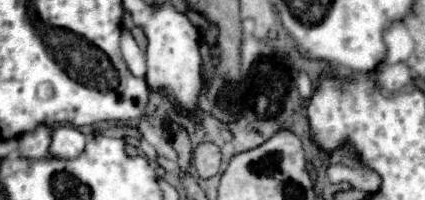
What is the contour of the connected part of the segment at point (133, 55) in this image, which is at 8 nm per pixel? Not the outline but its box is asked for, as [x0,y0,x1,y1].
[121,29,147,77]

